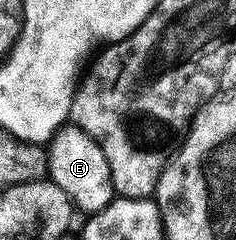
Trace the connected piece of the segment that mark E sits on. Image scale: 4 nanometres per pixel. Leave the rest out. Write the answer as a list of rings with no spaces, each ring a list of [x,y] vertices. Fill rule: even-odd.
[[[73,125],[59,126],[48,143],[48,175],[64,193],[68,193],[70,202],[79,212],[97,213],[102,211],[115,198],[112,177],[108,161],[100,145],[88,133]]]

